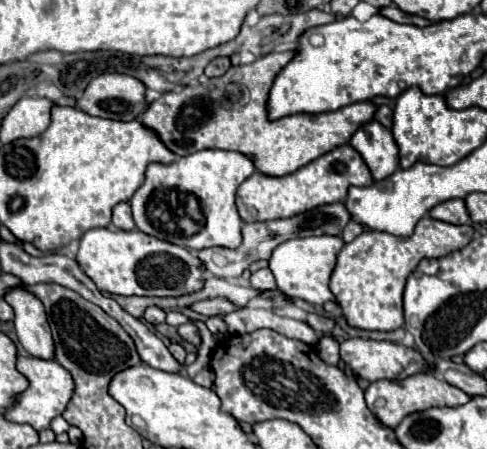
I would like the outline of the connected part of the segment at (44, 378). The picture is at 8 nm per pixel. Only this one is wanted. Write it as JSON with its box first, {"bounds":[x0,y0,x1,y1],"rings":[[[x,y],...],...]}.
{"bounds":[3,356,73,430],"rings":[[[17,356],[17,370],[27,378],[29,386],[27,386],[27,390],[23,390],[23,394],[15,396],[15,402],[3,412],[3,416],[11,422],[31,424],[35,430],[49,428],[49,422],[55,416],[63,414],[63,410],[67,408],[67,402],[73,394],[71,374],[57,362],[47,362],[47,360],[39,360],[39,358],[31,358],[31,356]]]}

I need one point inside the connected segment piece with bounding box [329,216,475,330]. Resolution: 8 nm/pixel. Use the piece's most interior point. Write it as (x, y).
(369, 278)

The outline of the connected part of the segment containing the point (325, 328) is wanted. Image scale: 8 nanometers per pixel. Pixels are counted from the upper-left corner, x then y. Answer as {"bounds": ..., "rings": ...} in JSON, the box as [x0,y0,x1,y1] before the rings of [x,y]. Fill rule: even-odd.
{"bounds":[305,314,335,334],"rings":[[[309,314],[305,322],[307,322],[317,334],[321,334],[321,332],[331,332],[333,326],[335,326],[335,320],[325,318],[325,316],[319,316],[319,314]]]}

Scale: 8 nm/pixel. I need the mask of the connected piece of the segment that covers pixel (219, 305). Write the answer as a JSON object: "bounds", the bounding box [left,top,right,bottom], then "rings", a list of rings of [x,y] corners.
{"bounds":[191,298,235,316],"rings":[[[209,298],[209,300],[201,300],[201,302],[191,304],[191,308],[203,316],[225,316],[235,310],[235,304],[231,304],[225,298]]]}

